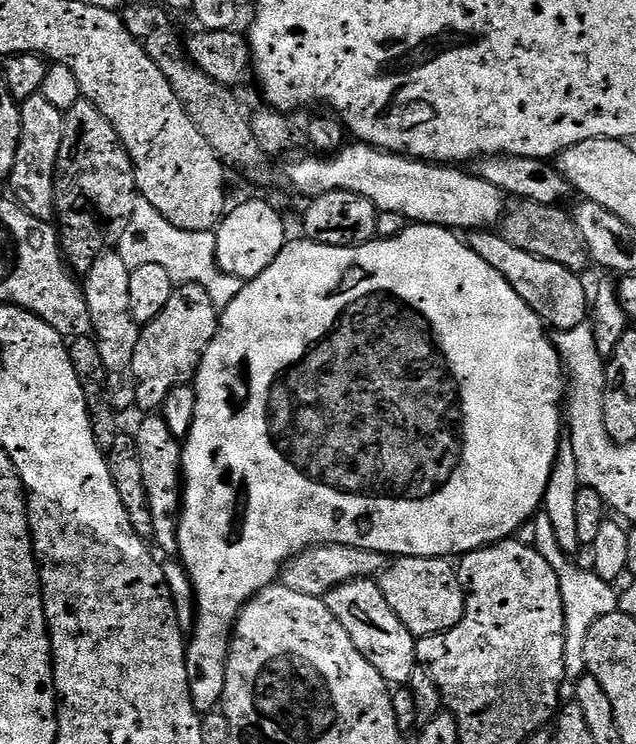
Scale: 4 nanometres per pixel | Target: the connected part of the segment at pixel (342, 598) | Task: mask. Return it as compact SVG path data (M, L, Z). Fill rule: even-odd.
M375 579L351 580L334 590L330 590L327 596L323 597L324 605L342 622L342 630L350 634L350 642L358 646L362 658L382 674L382 678L389 686L407 685L408 679L414 674L418 667L416 659L417 637L402 626L402 618L390 610L390 602L382 598L382 590Z

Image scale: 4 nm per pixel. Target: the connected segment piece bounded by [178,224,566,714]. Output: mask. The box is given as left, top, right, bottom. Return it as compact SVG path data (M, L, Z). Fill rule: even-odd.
M412 224L398 233L394 238L371 240L369 244L360 244L357 248L335 248L315 244L313 240L299 238L300 240L288 242L274 262L267 266L262 274L245 283L244 289L238 298L231 300L218 316L216 337L210 342L206 354L202 358L200 368L196 372L194 387L196 389L197 405L194 406L194 426L190 426L190 434L183 437L184 466L182 469L182 507L180 510L180 525L178 526L178 560L183 564L195 596L195 621L194 631L196 637L189 639L186 644L186 674L190 686L190 698L194 702L197 712L203 714L211 712L221 703L226 682L226 662L228 661L228 642L232 638L232 630L236 626L236 617L255 598L263 588L269 588L277 583L281 575L282 566L287 564L299 552L314 548L318 544L341 544L342 546L358 546L362 550L382 552L389 557L398 556L439 556L441 558L456 558L466 552L473 552L476 548L485 548L488 544L497 544L500 540L512 538L523 523L531 521L541 511L546 494L546 486L550 482L552 467L556 461L556 452L562 443L562 401L566 396L566 373L556 353L556 345L549 329L522 298L474 250L469 248L463 239L460 240L455 231L439 228L433 224Z

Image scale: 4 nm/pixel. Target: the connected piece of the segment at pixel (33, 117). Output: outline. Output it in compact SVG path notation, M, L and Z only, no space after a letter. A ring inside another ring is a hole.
M32 96L23 101L22 115L24 129L18 142L18 154L14 154L14 170L9 174L7 183L12 184L11 199L15 200L34 218L49 222L56 219L56 199L54 198L54 178L56 177L56 163L58 162L58 150L62 150L62 126L64 125L64 113L58 110L58 106L50 106L44 96Z

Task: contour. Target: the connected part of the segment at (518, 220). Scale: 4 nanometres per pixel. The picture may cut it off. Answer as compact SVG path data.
M515 198L507 201L504 215L500 217L498 231L510 246L518 246L518 250L526 250L526 254L534 254L538 258L546 258L546 262L558 262L558 266L566 266L574 273L583 273L584 267L589 267L588 251L582 242L582 234L578 234L576 223L572 221L563 207L554 204L543 204L542 202L530 202L529 200L517 200Z

